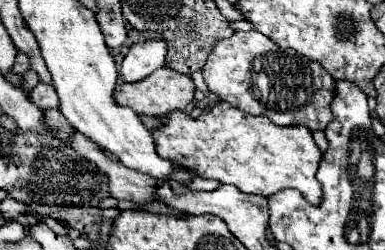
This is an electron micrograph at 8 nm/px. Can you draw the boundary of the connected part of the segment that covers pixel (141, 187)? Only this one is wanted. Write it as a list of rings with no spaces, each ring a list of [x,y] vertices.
[[[79,131],[71,133],[71,139],[67,143],[77,155],[91,161],[101,173],[105,173],[109,181],[109,193],[115,199],[129,199],[135,203],[149,203],[153,201],[153,193],[157,183],[151,181],[145,173],[135,173],[133,169],[127,169],[123,163],[113,161],[103,153],[95,143],[87,141]]]

